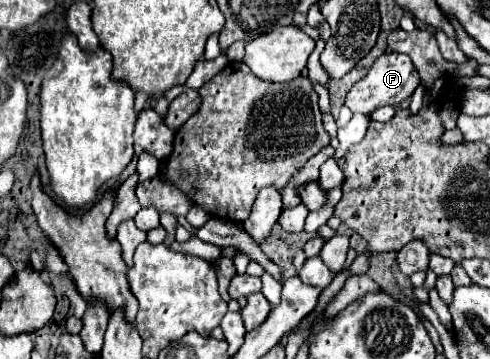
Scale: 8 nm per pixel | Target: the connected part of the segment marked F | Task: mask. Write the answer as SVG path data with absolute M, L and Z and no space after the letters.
M387 51L381 57L375 59L375 63L371 65L369 73L359 79L351 91L347 93L347 101L345 105L353 111L353 113L363 113L363 115L371 115L375 109L383 107L383 105L399 105L401 101L409 99L413 95L413 91L419 85L419 73L417 69L413 69L413 63L409 61L407 55L403 53L393 53Z

